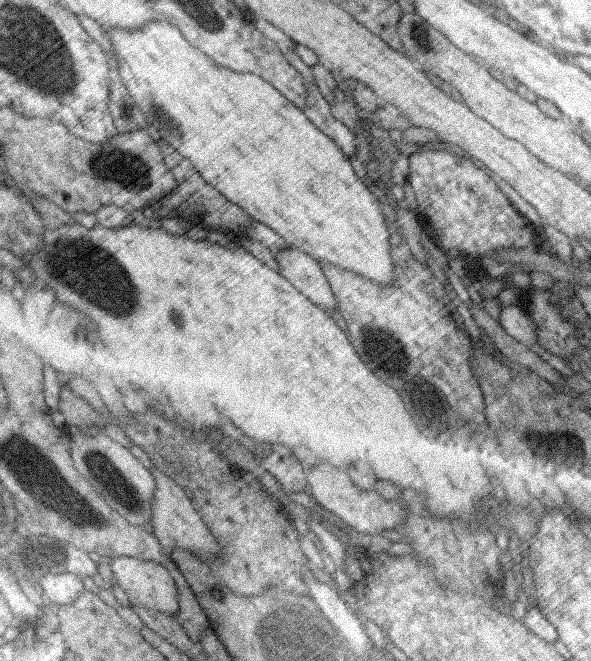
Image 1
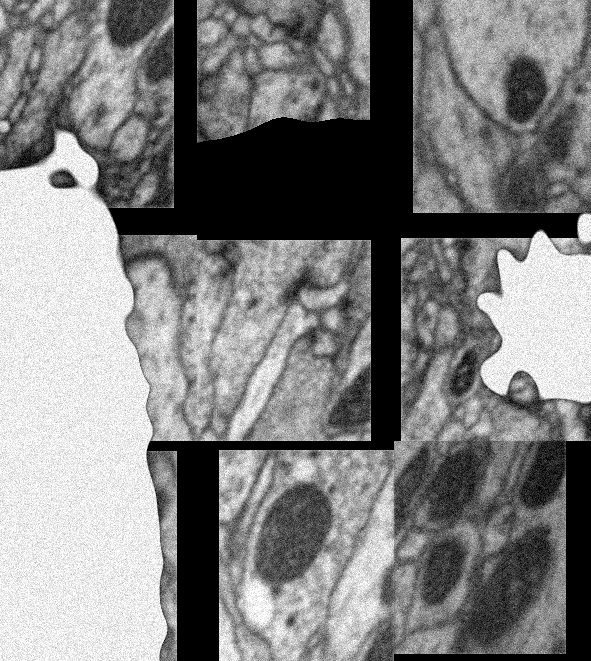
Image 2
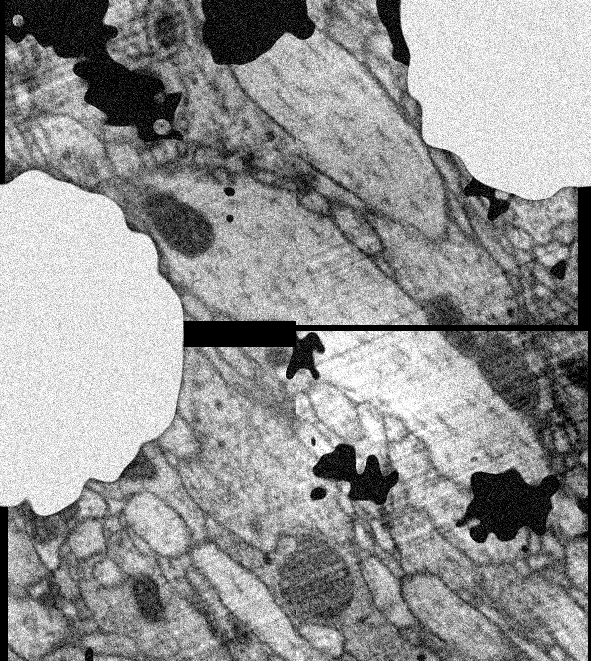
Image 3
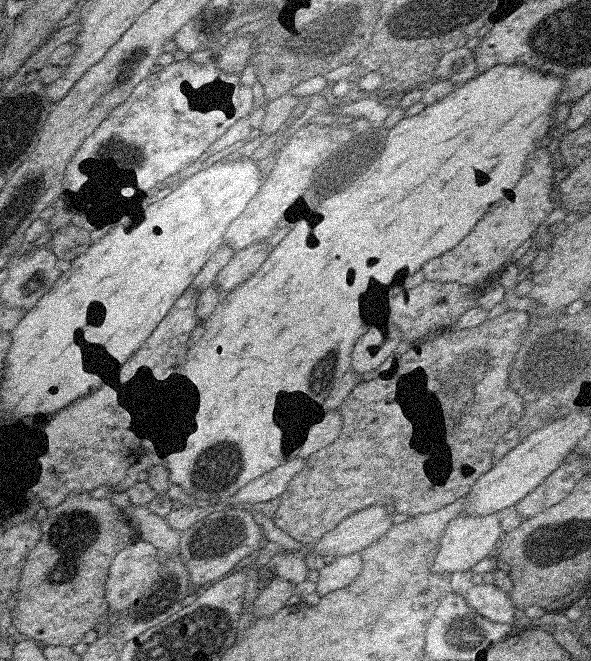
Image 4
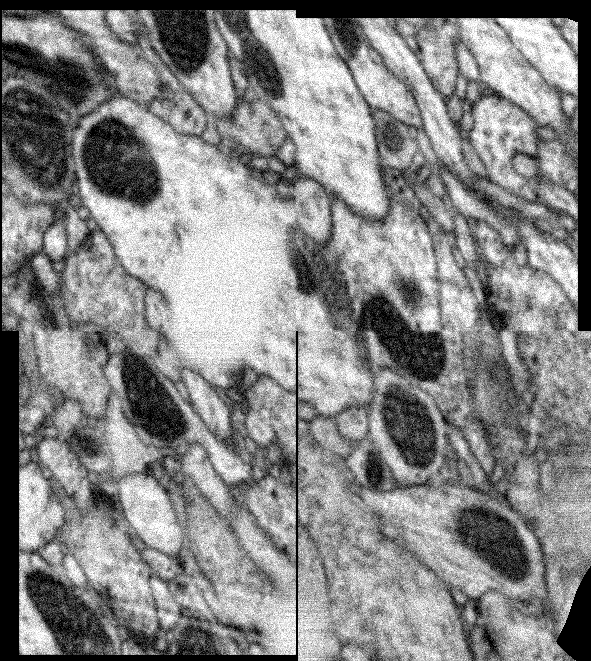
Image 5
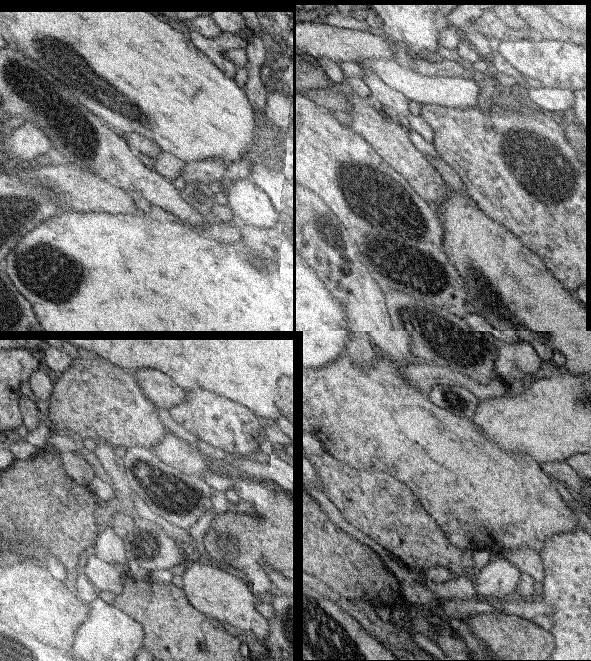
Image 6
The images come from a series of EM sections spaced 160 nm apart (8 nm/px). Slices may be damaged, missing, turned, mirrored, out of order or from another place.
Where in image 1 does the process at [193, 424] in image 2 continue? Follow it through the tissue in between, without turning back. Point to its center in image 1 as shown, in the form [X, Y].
[190, 401]

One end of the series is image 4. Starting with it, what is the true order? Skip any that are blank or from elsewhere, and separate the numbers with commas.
4, 3, 1, 5, 6, 2

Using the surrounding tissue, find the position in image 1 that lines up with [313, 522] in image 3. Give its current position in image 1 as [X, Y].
[296, 591]

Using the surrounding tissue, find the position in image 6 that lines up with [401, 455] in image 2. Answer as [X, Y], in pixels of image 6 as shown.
[546, 330]

